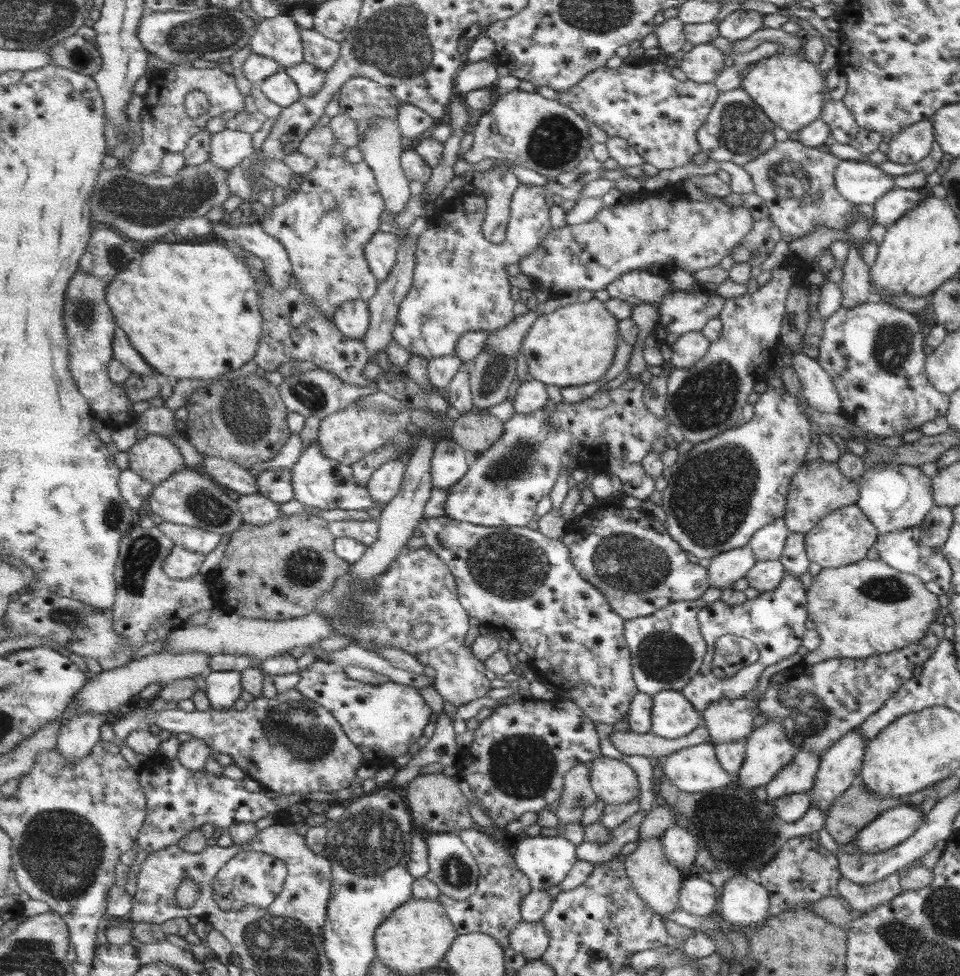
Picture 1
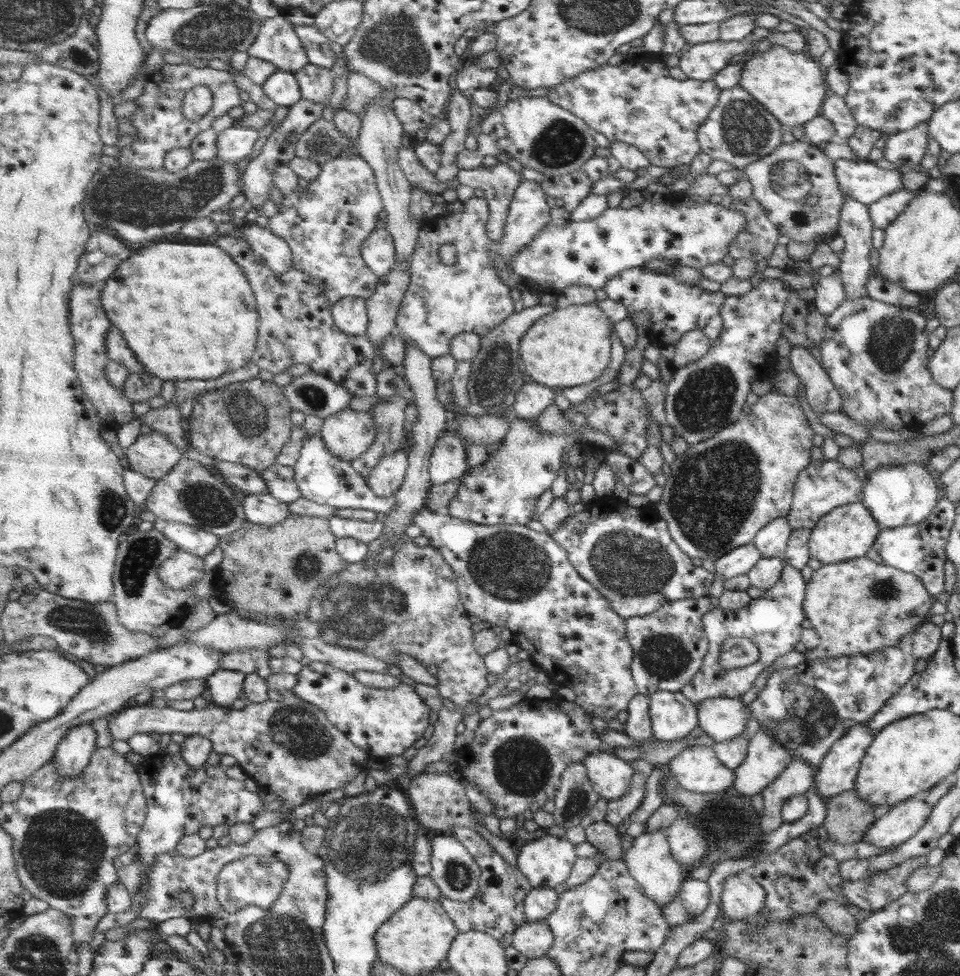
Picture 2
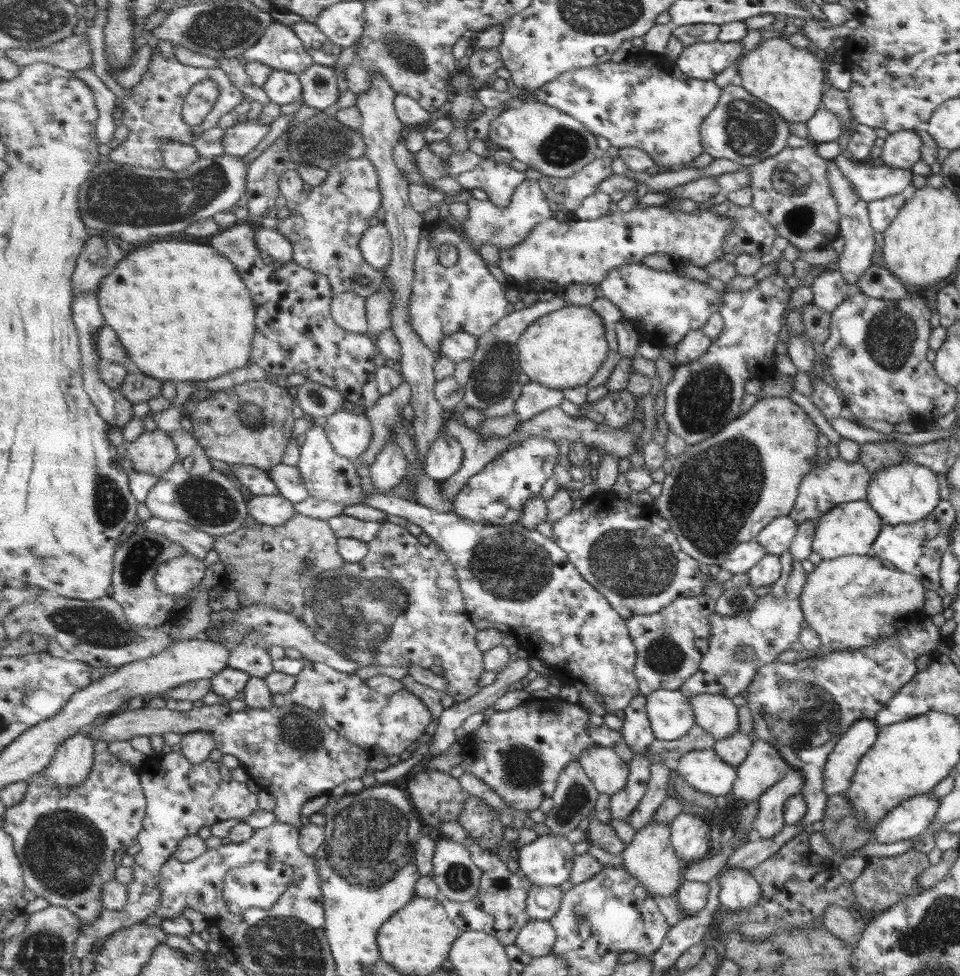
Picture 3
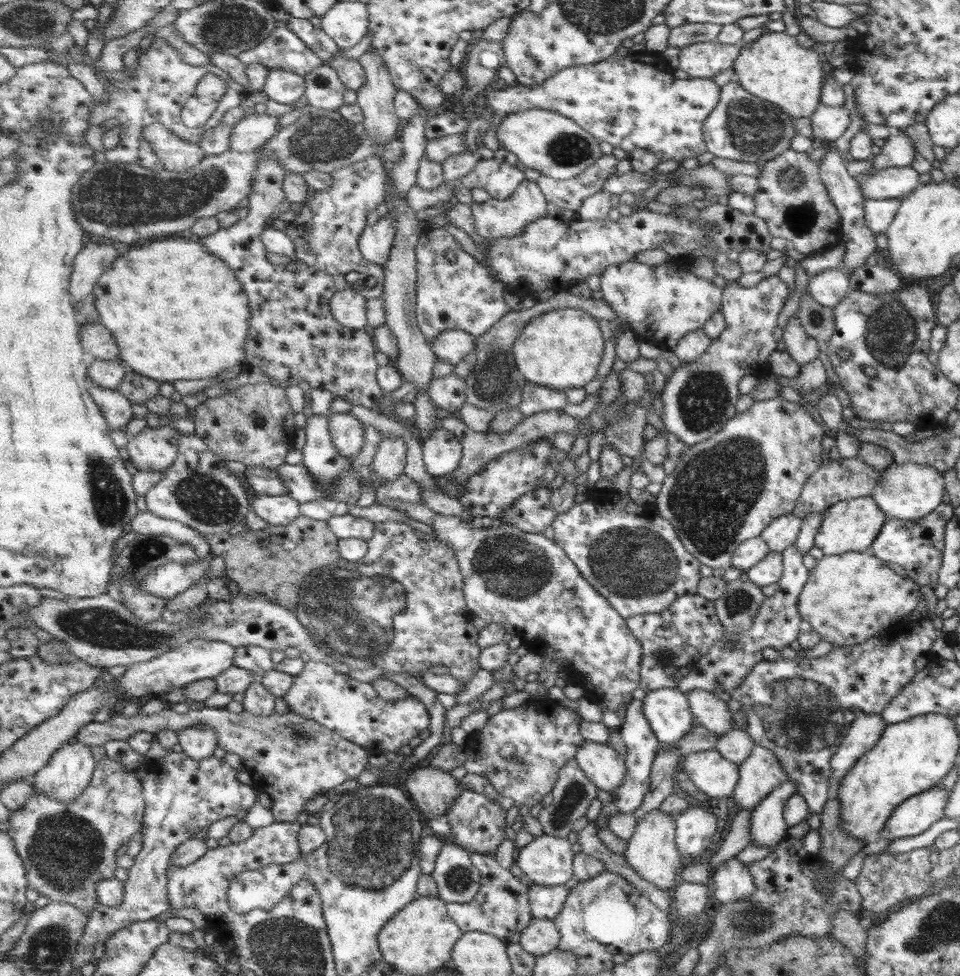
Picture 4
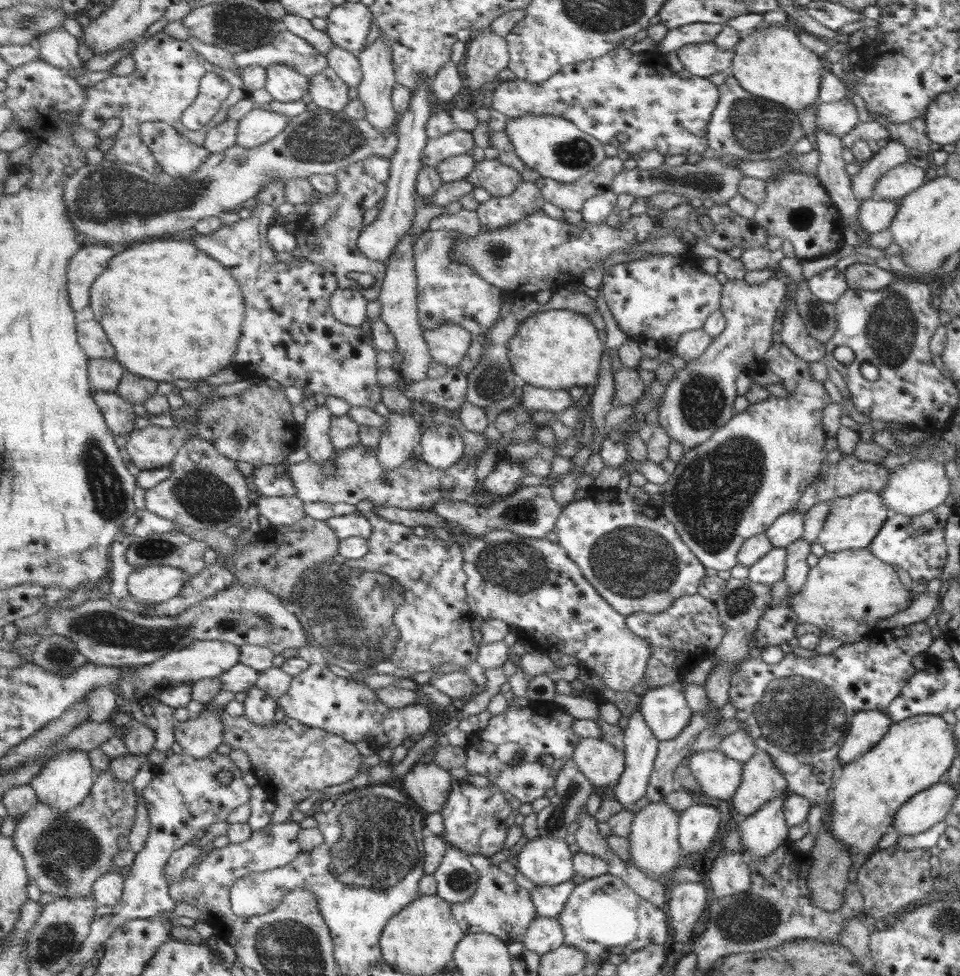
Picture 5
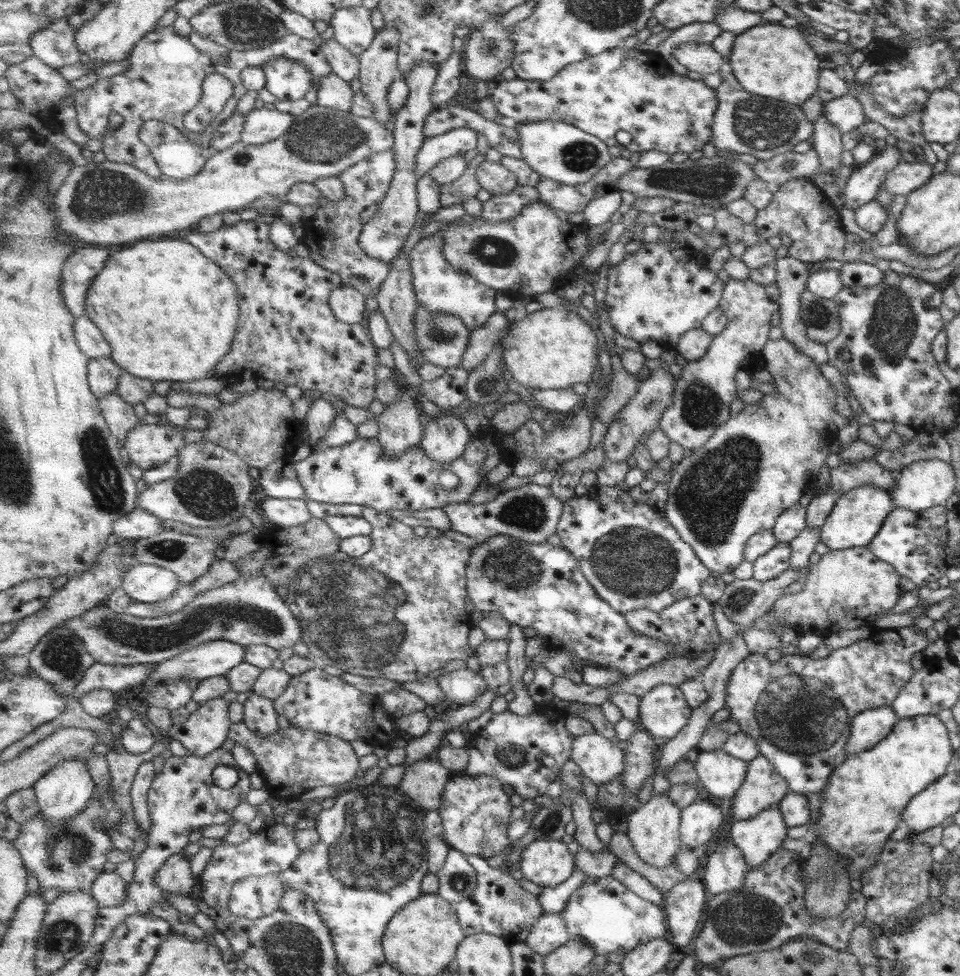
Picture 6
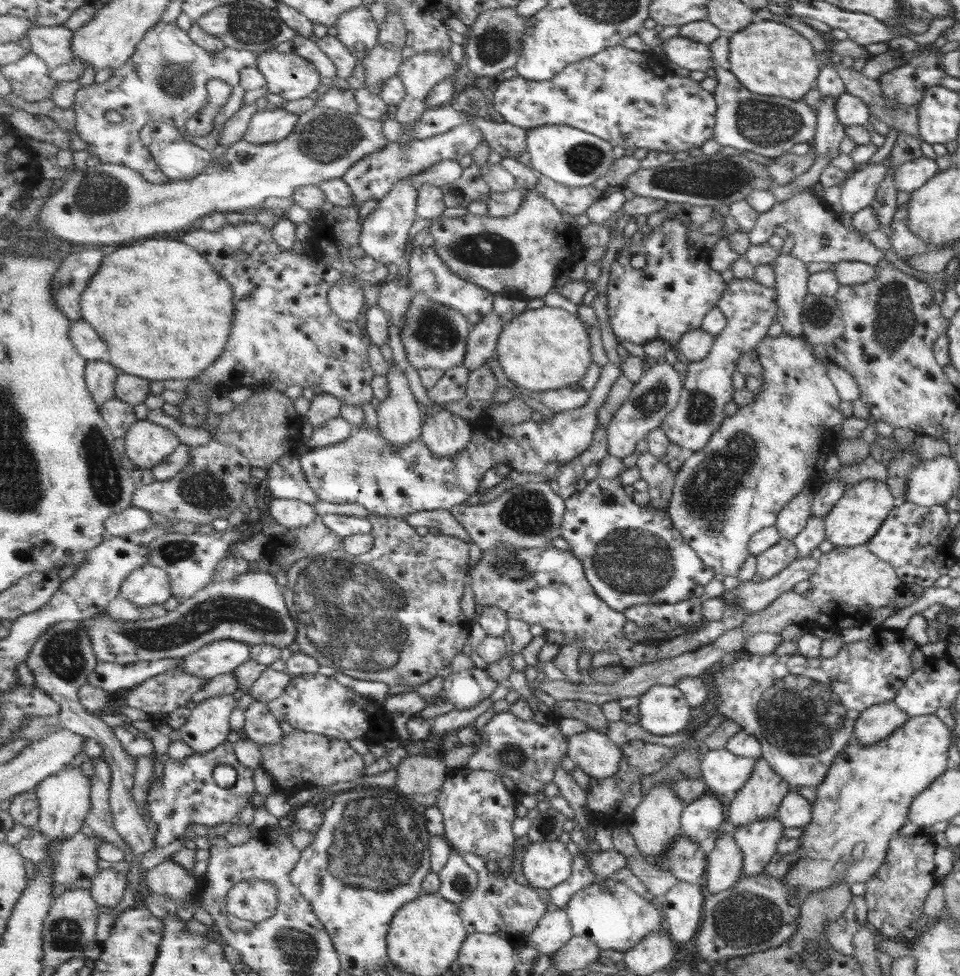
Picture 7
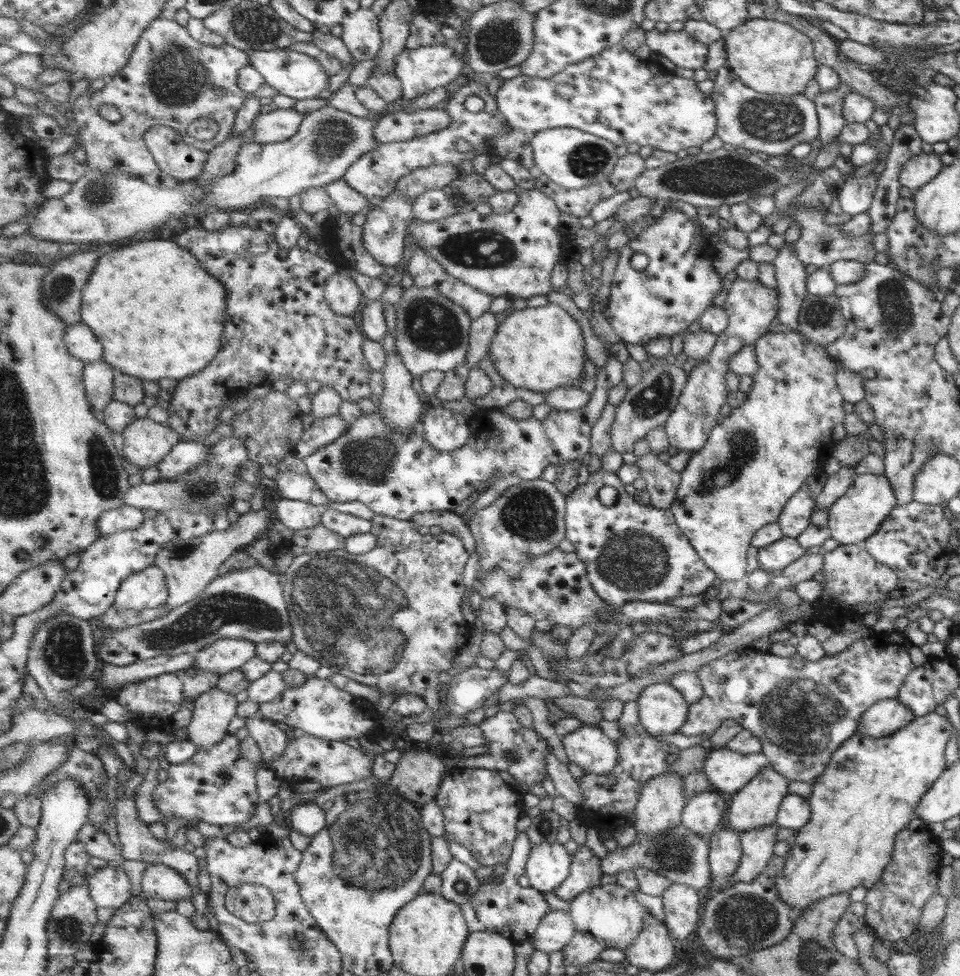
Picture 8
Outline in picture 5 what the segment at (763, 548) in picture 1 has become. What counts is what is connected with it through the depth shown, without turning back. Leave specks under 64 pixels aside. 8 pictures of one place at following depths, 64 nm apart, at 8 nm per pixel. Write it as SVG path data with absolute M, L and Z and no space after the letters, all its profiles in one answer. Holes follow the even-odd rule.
M796 510L781 514L763 534L771 547L785 548L801 537L802 516Z

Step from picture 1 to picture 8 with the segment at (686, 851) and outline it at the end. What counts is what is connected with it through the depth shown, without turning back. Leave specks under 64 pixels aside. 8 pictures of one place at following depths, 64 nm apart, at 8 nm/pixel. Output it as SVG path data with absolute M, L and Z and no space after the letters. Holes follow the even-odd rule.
M705 791L689 798L686 804L682 824L697 836L708 838L724 823L726 806L717 791Z

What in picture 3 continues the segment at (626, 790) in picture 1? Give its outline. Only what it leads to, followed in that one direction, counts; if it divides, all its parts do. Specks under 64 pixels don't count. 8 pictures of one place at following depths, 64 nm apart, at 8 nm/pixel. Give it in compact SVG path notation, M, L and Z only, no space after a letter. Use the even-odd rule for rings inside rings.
M593 746L579 756L579 762L601 794L612 797L628 784L631 774L628 761L623 760L613 748Z

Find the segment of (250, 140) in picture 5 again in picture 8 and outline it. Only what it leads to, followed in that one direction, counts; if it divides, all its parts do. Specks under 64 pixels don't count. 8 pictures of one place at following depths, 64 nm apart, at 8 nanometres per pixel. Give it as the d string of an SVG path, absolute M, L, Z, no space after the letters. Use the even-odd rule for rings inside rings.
M278 109L259 114L253 125L253 139L261 144L285 141L297 134L305 116L294 109Z

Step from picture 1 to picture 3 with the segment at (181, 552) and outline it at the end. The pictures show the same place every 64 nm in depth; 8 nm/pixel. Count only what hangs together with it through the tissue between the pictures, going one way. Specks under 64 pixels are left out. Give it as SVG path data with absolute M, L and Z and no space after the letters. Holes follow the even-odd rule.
M190 552L179 555L158 565L154 578L156 587L167 595L184 596L205 578L205 567L205 562Z

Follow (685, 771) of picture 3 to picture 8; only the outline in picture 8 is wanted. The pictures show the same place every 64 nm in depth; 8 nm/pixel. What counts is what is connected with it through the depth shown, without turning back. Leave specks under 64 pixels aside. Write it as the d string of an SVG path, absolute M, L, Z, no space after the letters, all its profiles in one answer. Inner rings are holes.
M723 747L707 750L702 770L715 791L733 795L756 778L763 765L769 762L761 752L741 754Z

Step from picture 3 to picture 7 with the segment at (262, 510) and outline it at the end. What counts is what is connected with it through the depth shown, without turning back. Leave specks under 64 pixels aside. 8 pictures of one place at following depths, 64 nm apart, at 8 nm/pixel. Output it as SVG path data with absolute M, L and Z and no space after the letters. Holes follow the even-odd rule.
M272 498L268 504L271 517L288 530L291 528L304 528L319 520L315 506L307 502L294 499Z

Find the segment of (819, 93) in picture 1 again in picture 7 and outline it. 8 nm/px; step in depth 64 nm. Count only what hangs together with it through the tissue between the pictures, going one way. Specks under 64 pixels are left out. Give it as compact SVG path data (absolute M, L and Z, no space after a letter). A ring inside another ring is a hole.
M773 21L750 23L741 29L730 36L726 69L753 94L787 100L803 98L821 67L809 42L793 28Z

